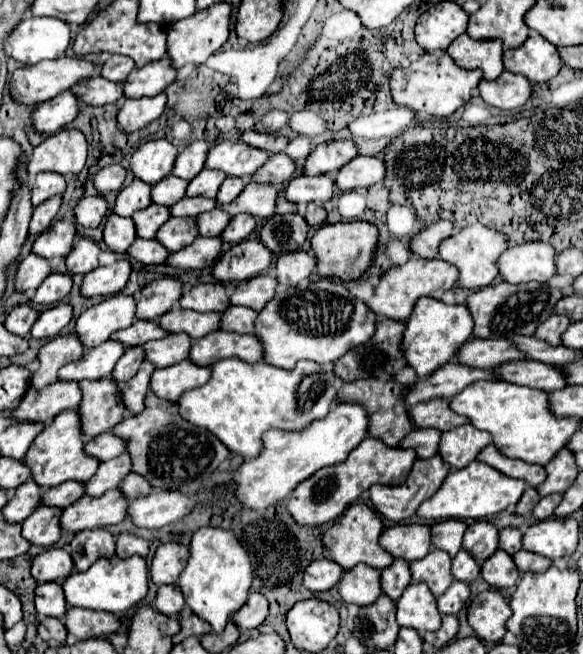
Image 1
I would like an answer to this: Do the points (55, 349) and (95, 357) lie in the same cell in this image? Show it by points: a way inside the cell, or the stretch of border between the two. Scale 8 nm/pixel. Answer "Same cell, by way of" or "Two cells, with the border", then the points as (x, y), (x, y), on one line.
Two cells, with the border (59, 379), (59, 371), (64, 366), (67, 366), (72, 362), (77, 362), (78, 360), (80, 360), (86, 349)

